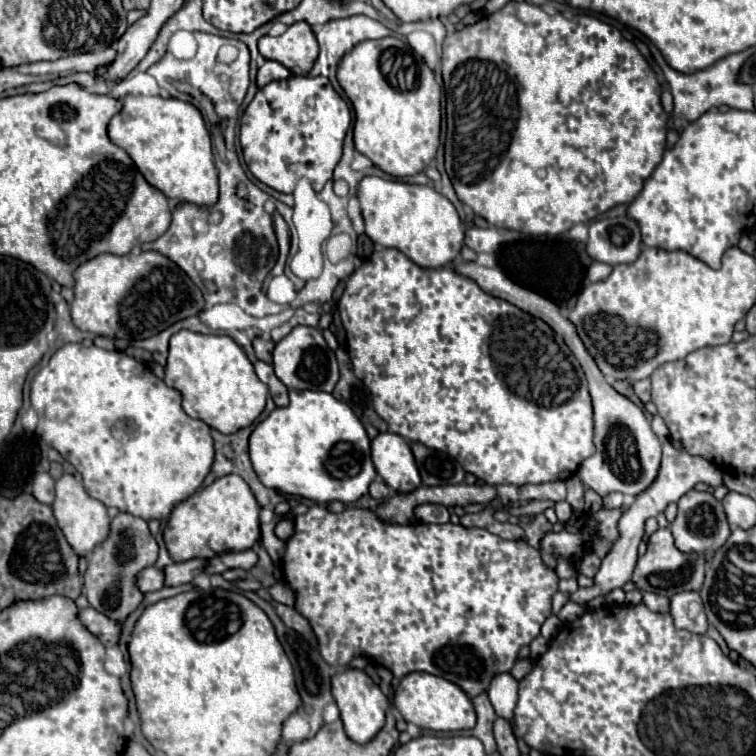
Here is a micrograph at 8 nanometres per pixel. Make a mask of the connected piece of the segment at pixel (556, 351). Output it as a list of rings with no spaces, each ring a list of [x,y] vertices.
[[[382,248],[370,256],[354,274],[348,278],[344,294],[338,302],[338,312],[342,318],[342,324],[346,328],[348,338],[348,354],[352,360],[354,374],[366,384],[366,388],[372,394],[372,404],[378,412],[378,416],[388,424],[390,432],[396,432],[404,436],[408,442],[418,442],[440,450],[454,460],[462,464],[462,468],[470,474],[474,474],[478,480],[486,484],[544,484],[552,480],[568,480],[574,476],[582,460],[592,456],[594,444],[594,422],[592,422],[592,404],[588,396],[588,386],[584,372],[570,352],[570,348],[564,344],[562,336],[558,336],[546,322],[540,318],[534,318],[520,308],[508,304],[506,300],[494,298],[492,294],[486,294],[472,278],[466,278],[458,272],[454,272],[450,266],[444,268],[420,268],[412,260],[408,260],[400,250],[396,248]]]

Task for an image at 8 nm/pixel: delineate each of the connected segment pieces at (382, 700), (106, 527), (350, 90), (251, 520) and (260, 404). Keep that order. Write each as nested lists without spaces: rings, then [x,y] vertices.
[[[344,668],[332,676],[332,696],[340,708],[340,718],[344,722],[344,730],[348,736],[358,742],[366,744],[376,736],[376,732],[384,726],[384,712],[388,708],[388,698],[382,694],[382,690],[374,684],[374,680],[358,668]]]
[[[62,474],[56,480],[56,498],[52,502],[52,510],[66,540],[72,544],[72,548],[76,548],[76,554],[80,556],[92,552],[92,548],[100,544],[110,532],[110,518],[106,514],[106,506],[100,504],[98,500],[92,500],[86,494],[82,482],[76,480],[72,474]]]
[[[392,36],[384,40],[364,40],[364,44],[358,44],[340,62],[338,82],[356,110],[354,146],[360,154],[368,156],[374,166],[394,178],[404,178],[420,174],[434,160],[436,150],[440,146],[440,86],[434,80],[434,72],[424,64],[420,56],[414,54],[408,44]]]
[[[228,474],[216,478],[210,486],[200,488],[188,500],[178,504],[164,530],[164,542],[174,562],[186,562],[192,558],[214,558],[224,552],[248,550],[260,540],[258,504],[252,490],[240,476]]]
[[[180,330],[170,338],[164,382],[182,394],[182,408],[188,416],[206,422],[210,428],[222,434],[234,434],[242,428],[248,428],[262,414],[268,398],[268,388],[258,380],[252,362],[230,336],[198,334],[192,330]]]

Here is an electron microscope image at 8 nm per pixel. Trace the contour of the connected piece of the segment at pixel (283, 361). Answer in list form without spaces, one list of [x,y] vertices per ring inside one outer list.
[[[296,326],[288,336],[284,336],[274,348],[274,370],[276,376],[288,386],[296,390],[324,390],[332,392],[340,374],[334,352],[328,348],[322,332],[318,328]]]

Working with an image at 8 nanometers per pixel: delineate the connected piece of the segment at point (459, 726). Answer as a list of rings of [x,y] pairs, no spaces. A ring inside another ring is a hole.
[[[410,672],[400,680],[400,686],[394,694],[394,706],[400,710],[402,718],[406,722],[412,722],[424,730],[434,732],[454,732],[454,730],[468,730],[476,724],[476,712],[472,706],[472,700],[466,696],[466,692],[440,678],[432,676],[428,672]]]

